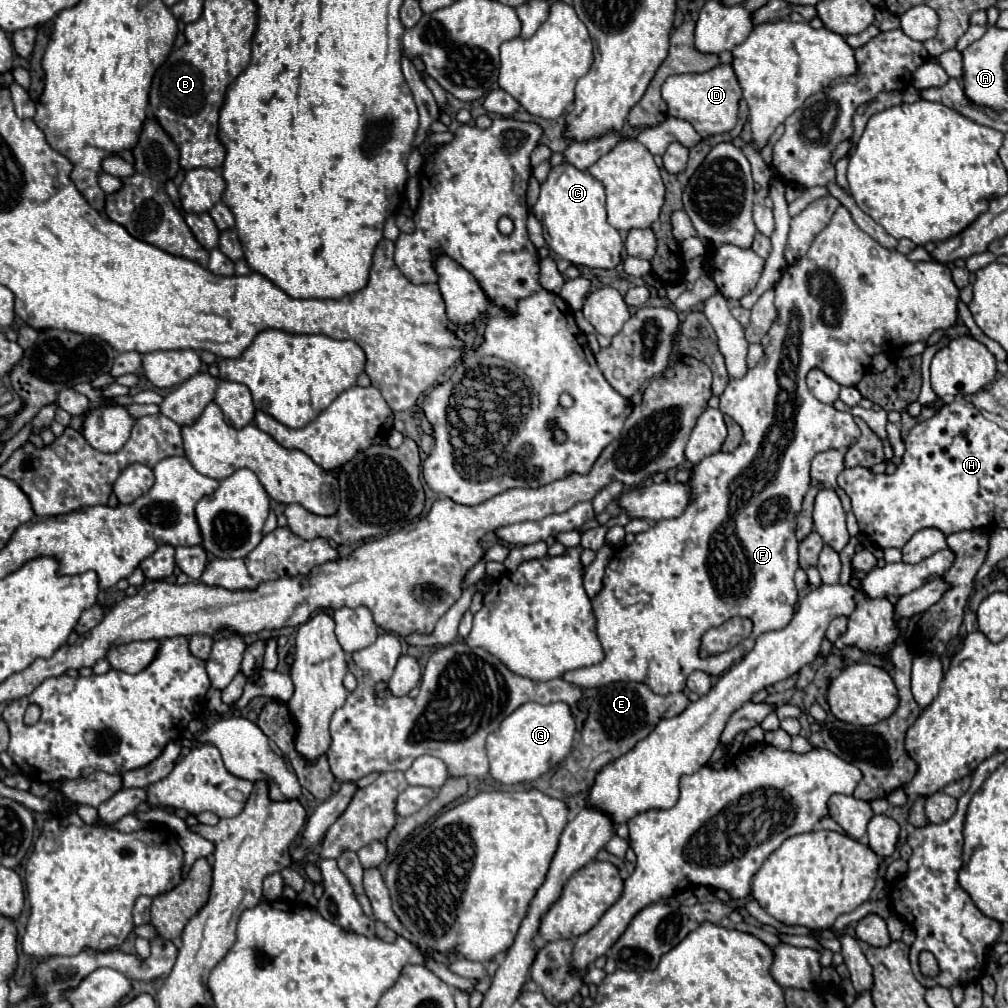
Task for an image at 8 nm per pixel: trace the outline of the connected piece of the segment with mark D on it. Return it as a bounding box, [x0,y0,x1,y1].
[662,64,742,136]

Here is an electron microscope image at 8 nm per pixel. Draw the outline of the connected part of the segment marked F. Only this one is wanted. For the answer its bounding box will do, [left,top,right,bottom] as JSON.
[568,206,958,696]

